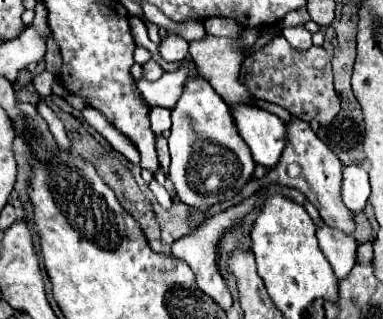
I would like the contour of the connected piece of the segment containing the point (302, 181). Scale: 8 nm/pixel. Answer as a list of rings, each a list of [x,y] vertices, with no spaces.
[[[292,118],[290,122],[286,122],[286,132],[288,132],[288,142],[292,146],[286,146],[280,162],[266,174],[266,178],[258,180],[258,182],[250,182],[248,186],[262,186],[268,182],[280,182],[284,186],[290,188],[298,188],[320,212],[322,220],[336,228],[342,230],[346,234],[352,234],[354,230],[354,222],[352,222],[352,212],[348,212],[348,208],[342,204],[340,200],[340,182],[342,182],[342,162],[338,160],[338,156],[312,132],[312,128],[304,122],[304,120],[296,120]]]

